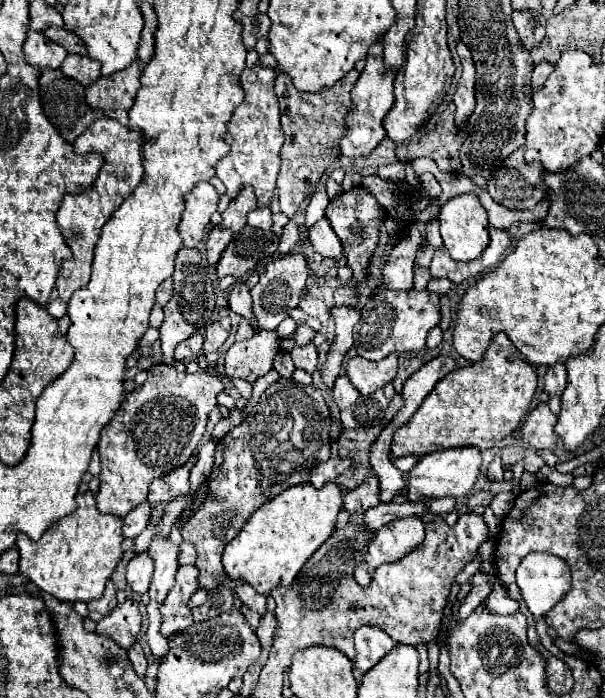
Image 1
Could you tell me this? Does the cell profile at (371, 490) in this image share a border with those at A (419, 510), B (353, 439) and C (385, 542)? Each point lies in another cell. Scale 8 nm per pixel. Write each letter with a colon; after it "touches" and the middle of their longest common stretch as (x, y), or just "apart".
A: touches (371, 507)
B: touches (360, 482)
C: apart

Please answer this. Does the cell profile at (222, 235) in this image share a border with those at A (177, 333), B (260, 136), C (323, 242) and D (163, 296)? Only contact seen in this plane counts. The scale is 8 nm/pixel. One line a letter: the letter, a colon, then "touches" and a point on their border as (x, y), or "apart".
A: touches (207, 260)
B: touches (226, 227)
C: apart
D: apart

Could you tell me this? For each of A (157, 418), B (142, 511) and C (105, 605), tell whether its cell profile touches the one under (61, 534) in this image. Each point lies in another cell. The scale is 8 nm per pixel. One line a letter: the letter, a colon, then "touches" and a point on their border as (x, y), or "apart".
A: touches (104, 512)
B: touches (121, 527)
C: touches (102, 594)

